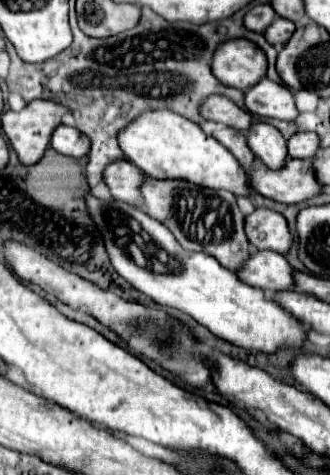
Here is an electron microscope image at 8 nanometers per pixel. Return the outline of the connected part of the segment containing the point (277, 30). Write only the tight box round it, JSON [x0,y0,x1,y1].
[264,17,296,45]

